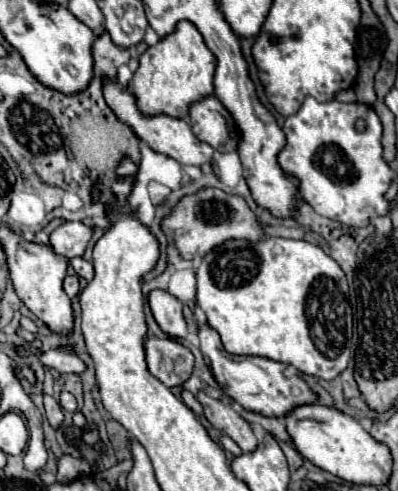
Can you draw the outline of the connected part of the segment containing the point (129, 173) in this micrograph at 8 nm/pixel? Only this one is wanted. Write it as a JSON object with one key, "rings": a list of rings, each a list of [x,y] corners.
{"rings":[[[122,158],[122,162],[116,168],[116,176],[118,176],[118,180],[130,180],[134,184],[136,176],[138,176],[138,164],[132,162],[130,158]]]}

